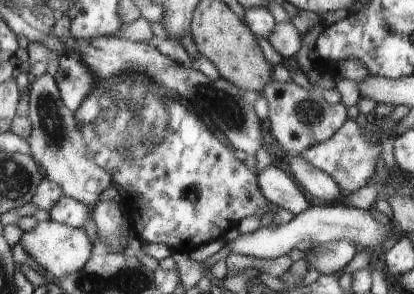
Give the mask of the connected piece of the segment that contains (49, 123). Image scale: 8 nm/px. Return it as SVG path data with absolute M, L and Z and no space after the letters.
M46 73L31 81L28 98L30 103L27 117L32 126L32 136L28 138L31 157L44 168L45 178L56 182L64 195L79 199L93 209L98 196L113 184L112 176L90 158L74 118L75 112L68 110L62 102L55 77Z

